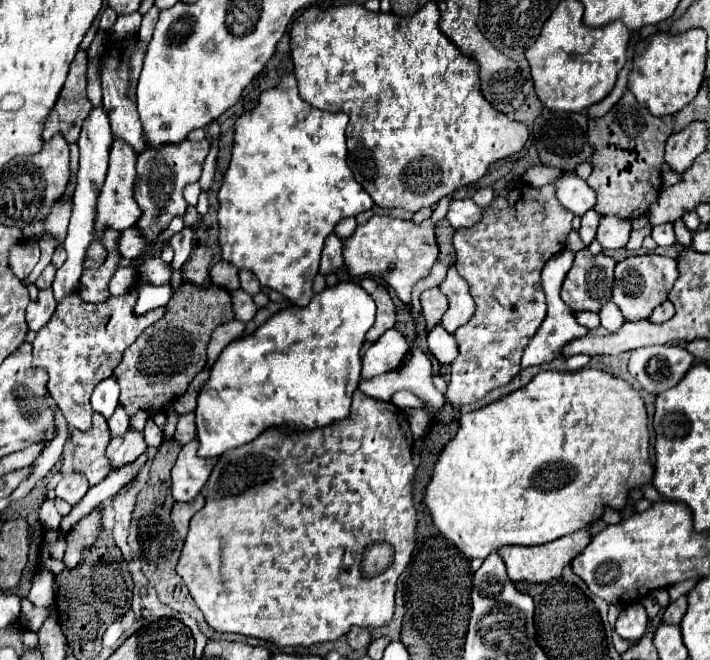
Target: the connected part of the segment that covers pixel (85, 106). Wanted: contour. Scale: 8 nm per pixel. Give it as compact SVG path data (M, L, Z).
M79 49L71 63L67 81L59 93L59 99L45 119L41 133L43 141L49 141L55 133L63 133L67 143L77 141L81 123L93 109L93 105L85 95L85 73L87 73L87 53Z

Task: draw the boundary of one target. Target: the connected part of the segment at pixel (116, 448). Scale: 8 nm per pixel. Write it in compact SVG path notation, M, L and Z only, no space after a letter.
M127 429L125 437L111 439L107 453L109 453L109 461L113 461L113 467L119 469L127 463L133 463L141 453L145 453L145 449L147 443L143 439L143 433L135 429Z

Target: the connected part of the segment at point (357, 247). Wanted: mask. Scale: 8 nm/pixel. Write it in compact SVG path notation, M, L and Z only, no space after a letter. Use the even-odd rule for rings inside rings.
M445 197L437 203L433 215L423 223L415 225L413 221L401 221L393 217L371 217L365 225L357 225L351 237L343 239L343 257L351 275L375 275L383 277L397 297L409 305L413 285L427 277L433 263L437 261L437 243L435 243L435 223L445 217L451 197Z

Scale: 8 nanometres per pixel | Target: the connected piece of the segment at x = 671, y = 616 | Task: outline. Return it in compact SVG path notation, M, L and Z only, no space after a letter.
M683 595L683 597L679 597L677 601L669 603L669 607L665 609L665 613L663 613L661 619L663 619L665 623L675 623L675 625L679 625L681 619L683 619L683 615L685 615L685 611L687 611L687 597Z

